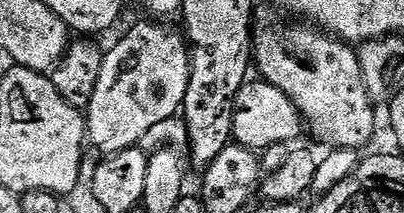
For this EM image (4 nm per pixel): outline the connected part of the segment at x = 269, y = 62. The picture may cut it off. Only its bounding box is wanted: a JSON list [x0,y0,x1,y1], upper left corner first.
[252,21,377,149]

